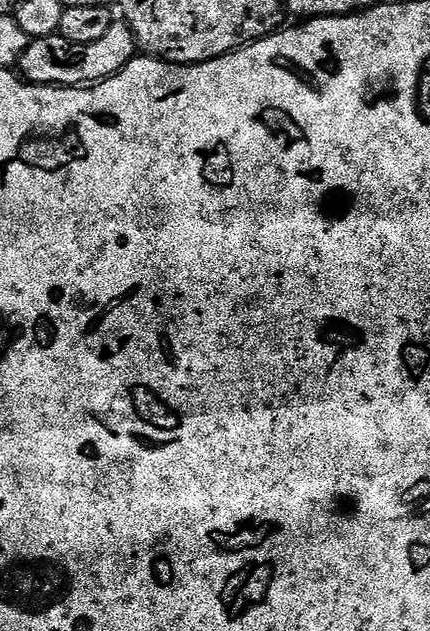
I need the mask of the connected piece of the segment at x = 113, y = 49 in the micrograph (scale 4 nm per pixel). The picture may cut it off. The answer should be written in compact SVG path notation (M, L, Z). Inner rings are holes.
M113 22L109 31L98 42L89 42L89 46L74 44L58 34L31 40L21 54L17 68L22 79L28 84L54 84L77 88L116 76L128 62L136 59L136 56L137 45L133 30L125 22Z

